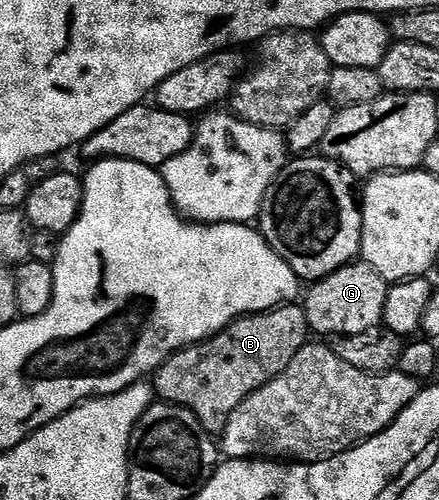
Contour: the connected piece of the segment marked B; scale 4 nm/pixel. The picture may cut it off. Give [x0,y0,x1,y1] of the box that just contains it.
[155,304,310,435]

